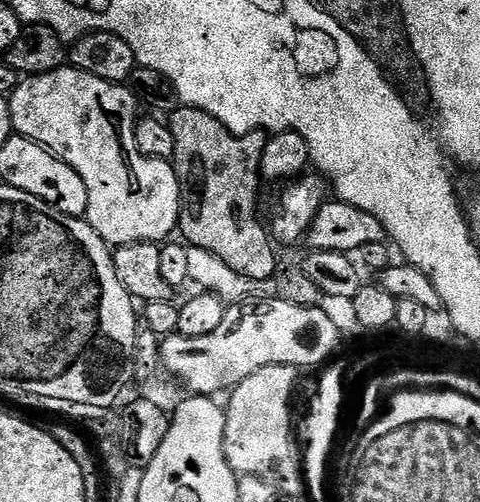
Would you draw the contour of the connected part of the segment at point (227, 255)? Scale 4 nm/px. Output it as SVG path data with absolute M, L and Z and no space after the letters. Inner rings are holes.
M183 104L177 105L166 121L174 136L171 161L176 167L183 203L179 229L184 230L187 245L214 252L214 256L234 268L238 276L250 276L250 280L276 278L277 247L265 223L263 226L256 219L256 197L262 183L262 152L269 135L263 130L231 134L214 116Z

